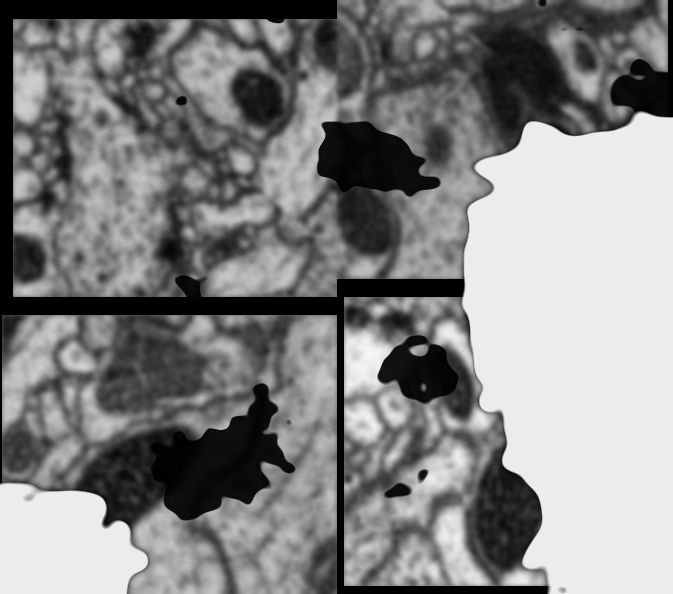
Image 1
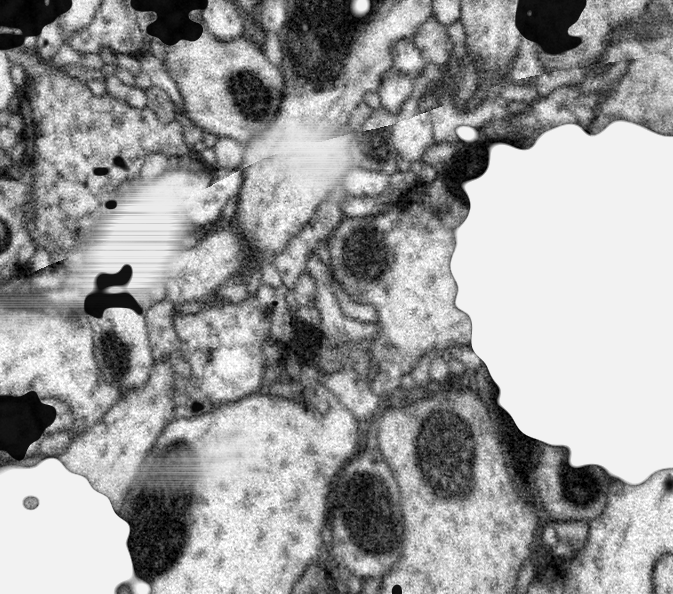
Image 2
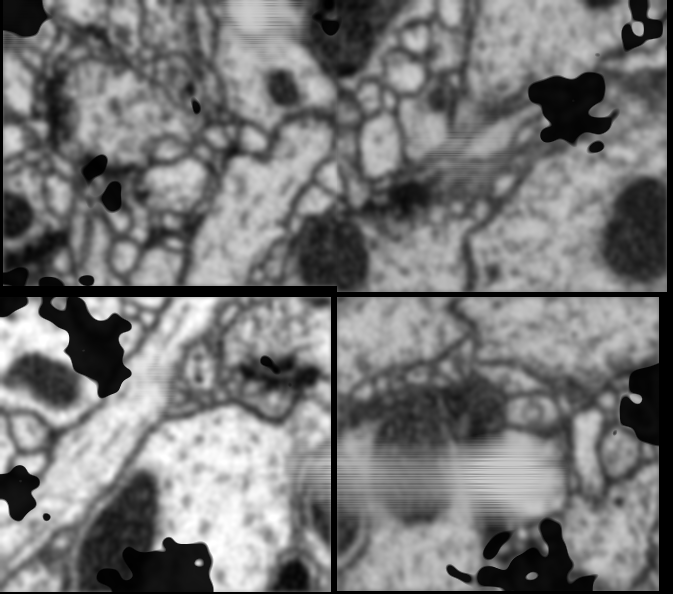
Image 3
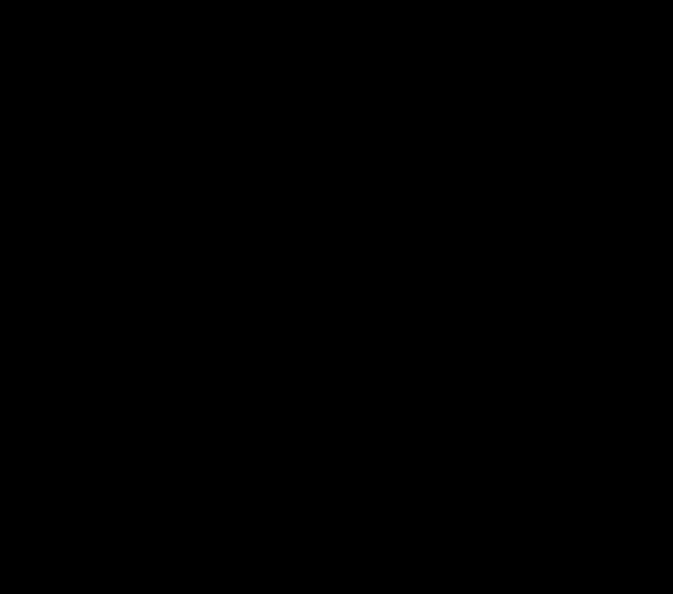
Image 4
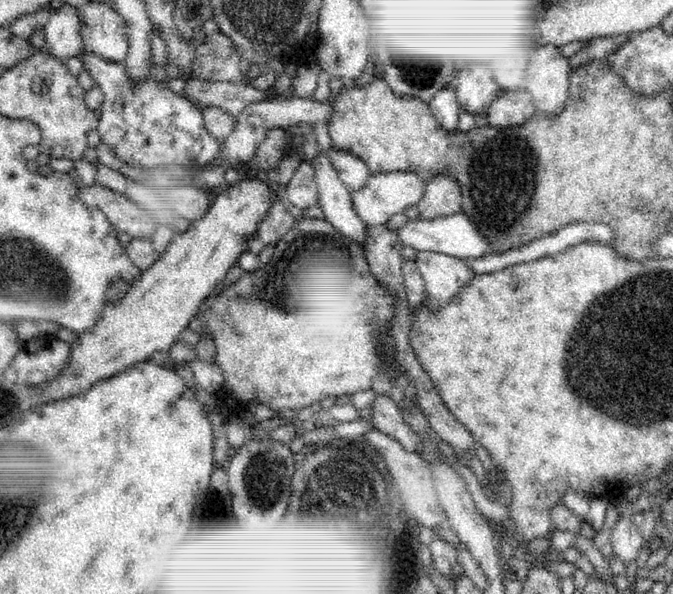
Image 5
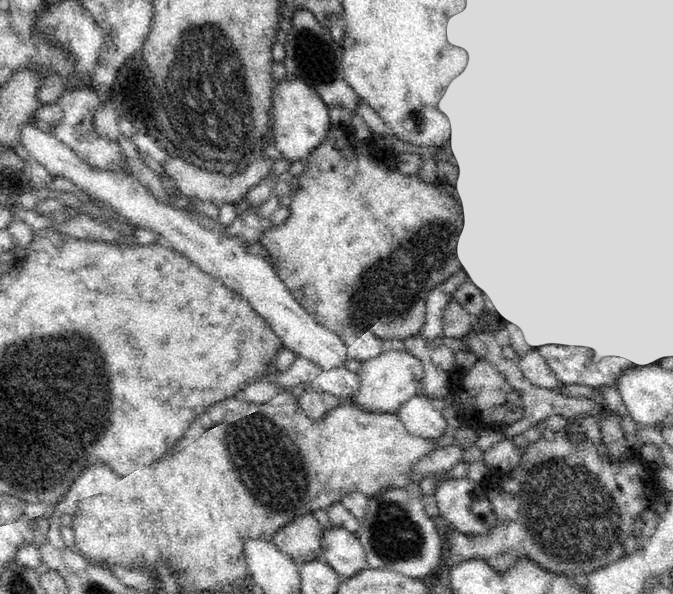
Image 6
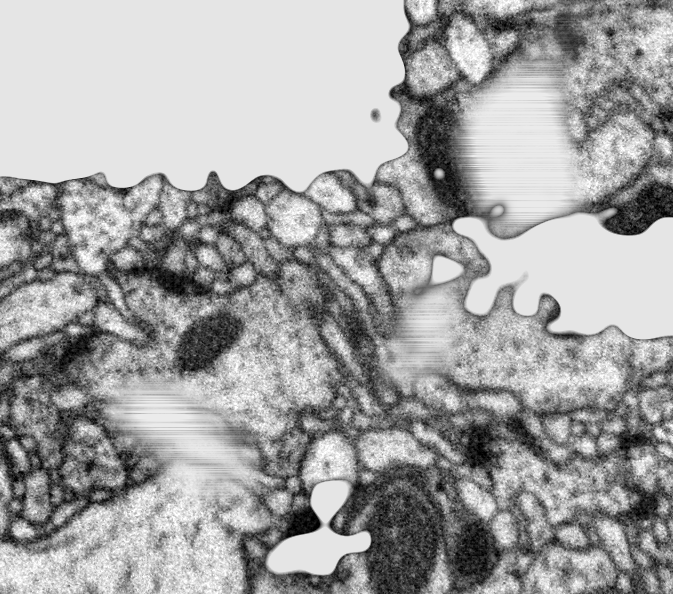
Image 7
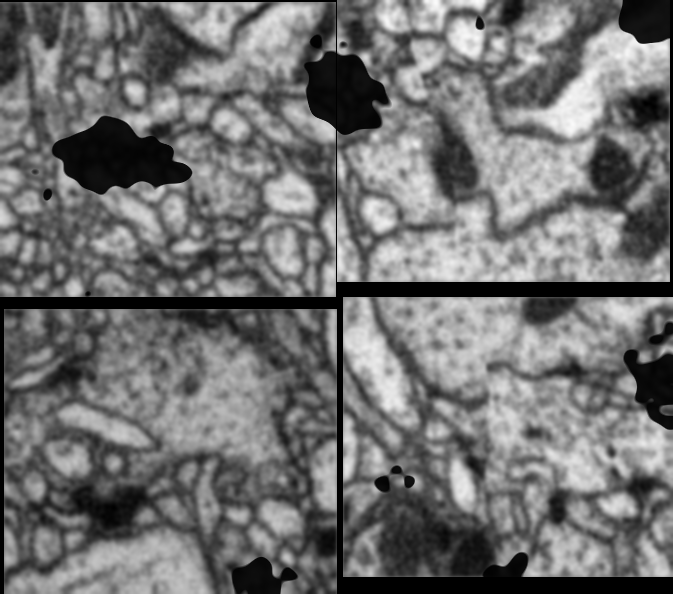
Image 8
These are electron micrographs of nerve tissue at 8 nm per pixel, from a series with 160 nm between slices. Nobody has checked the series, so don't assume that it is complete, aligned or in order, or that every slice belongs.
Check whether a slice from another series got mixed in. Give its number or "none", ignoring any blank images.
none

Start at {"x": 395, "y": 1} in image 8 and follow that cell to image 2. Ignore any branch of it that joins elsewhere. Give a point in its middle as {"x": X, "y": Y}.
{"x": 397, "y": 86}

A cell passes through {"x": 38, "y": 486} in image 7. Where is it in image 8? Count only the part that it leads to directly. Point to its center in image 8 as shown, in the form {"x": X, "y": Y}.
{"x": 47, "y": 547}

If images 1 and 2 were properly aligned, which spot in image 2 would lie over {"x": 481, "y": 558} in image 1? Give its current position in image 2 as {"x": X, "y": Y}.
{"x": 144, "y": 553}

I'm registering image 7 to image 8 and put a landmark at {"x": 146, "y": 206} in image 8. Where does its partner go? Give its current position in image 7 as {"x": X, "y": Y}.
{"x": 145, "y": 191}

